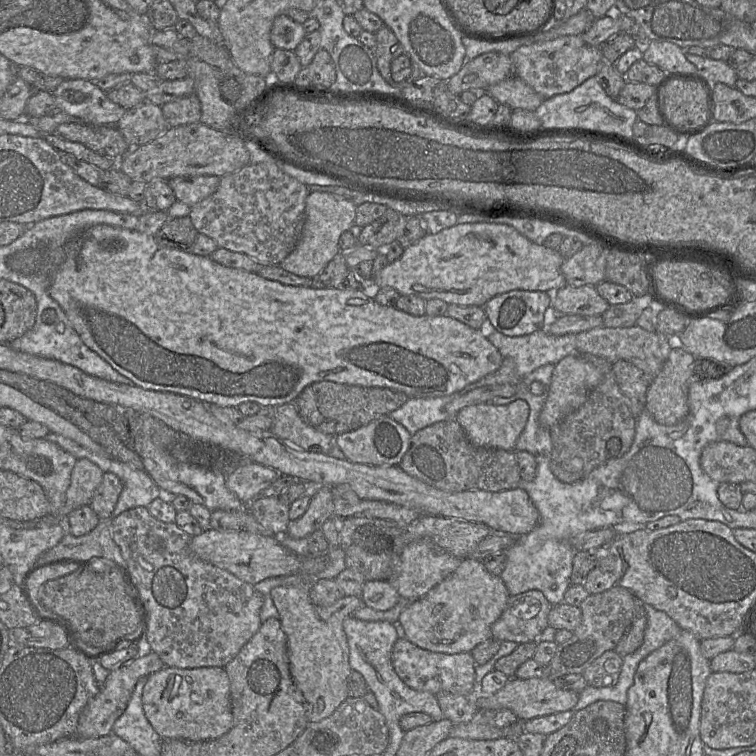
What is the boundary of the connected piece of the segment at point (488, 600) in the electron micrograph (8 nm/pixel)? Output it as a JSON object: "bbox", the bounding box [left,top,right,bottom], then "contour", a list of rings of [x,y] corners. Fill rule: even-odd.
{"bbox":[397,558,509,654],"contour":[[[465,558],[452,574],[424,596],[412,600],[399,615],[397,624],[402,636],[423,649],[447,654],[470,652],[476,645],[492,637],[491,626],[502,614],[509,596],[500,576],[489,573],[481,560]]]}

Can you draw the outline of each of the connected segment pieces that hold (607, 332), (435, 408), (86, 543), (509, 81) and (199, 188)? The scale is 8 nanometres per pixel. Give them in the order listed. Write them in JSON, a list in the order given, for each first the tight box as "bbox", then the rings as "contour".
[{"bbox":[576,325,670,381],"contour":[[[636,325],[627,328],[596,327],[576,334],[576,352],[602,357],[611,364],[624,360],[640,369],[649,381],[662,370],[670,353],[668,336],[648,332]]]},{"bbox":[389,391,462,435],"contour":[[[459,391],[443,397],[409,398],[389,416],[403,425],[411,435],[414,435],[417,431],[434,423],[455,419],[446,412],[445,406],[454,396],[459,396],[462,393]]]},{"bbox":[36,517,126,566],"contour":[[[112,517],[100,519],[97,526],[89,533],[75,537],[70,533],[65,534],[62,540],[44,552],[36,562],[36,566],[46,565],[61,560],[75,560],[92,562],[97,557],[106,558],[118,565],[126,565],[119,546],[111,534]]]},{"bbox":[486,76,545,111],"contour":[[[517,76],[509,77],[490,86],[486,92],[499,104],[507,105],[512,110],[535,111],[545,100]]]},{"bbox":[168,176,221,207],"contour":[[[178,176],[168,180],[176,200],[192,207],[218,188],[221,177],[218,176]]]}]

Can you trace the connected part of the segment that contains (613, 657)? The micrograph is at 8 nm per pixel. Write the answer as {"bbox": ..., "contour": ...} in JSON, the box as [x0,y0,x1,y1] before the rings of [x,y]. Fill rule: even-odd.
{"bbox":[582,650,623,688],"contour":[[[614,650],[605,651],[595,659],[582,675],[588,686],[597,688],[614,686],[620,675],[623,657]]]}

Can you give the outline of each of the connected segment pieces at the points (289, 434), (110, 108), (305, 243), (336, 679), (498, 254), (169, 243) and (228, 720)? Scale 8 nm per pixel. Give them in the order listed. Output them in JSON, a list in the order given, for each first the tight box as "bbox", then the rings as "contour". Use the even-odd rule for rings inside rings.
[{"bbox":[263,403,334,455],"contour":[[[294,403],[263,409],[272,418],[271,432],[274,435],[299,449],[329,455],[334,437],[307,424]]]},{"bbox":[53,80,126,126],"contour":[[[64,80],[53,92],[53,97],[61,112],[94,126],[115,126],[126,112],[110,101],[95,82],[88,80]]]},{"bbox":[280,192,357,278],"contour":[[[310,192],[306,198],[304,226],[293,251],[280,263],[288,272],[314,278],[340,252],[340,237],[355,225],[357,207],[344,197],[327,192]]]},{"bbox":[271,578,363,723],"contour":[[[305,578],[304,585],[277,586],[271,590],[271,598],[287,637],[290,673],[307,702],[309,723],[319,722],[331,716],[349,697],[348,677],[352,668],[349,664],[349,646],[343,621],[363,605],[361,596],[345,595],[332,605],[316,605],[309,596],[312,580],[314,579]]]},{"bbox":[370,224,566,306],"contour":[[[456,224],[436,234],[426,234],[405,248],[398,260],[389,263],[373,278],[370,287],[391,287],[401,295],[441,299],[459,306],[484,306],[494,296],[512,290],[558,290],[566,285],[561,272],[563,262],[558,249],[536,244],[510,225]]]},{"bbox":[154,217,198,251],"contour":[[[190,217],[170,218],[154,235],[155,241],[162,246],[186,251],[194,244],[198,231]]]},{"bbox":[142,666,233,740],"contour":[[[164,666],[148,676],[142,703],[146,718],[163,739],[214,740],[233,726],[230,683],[222,667]]]}]

